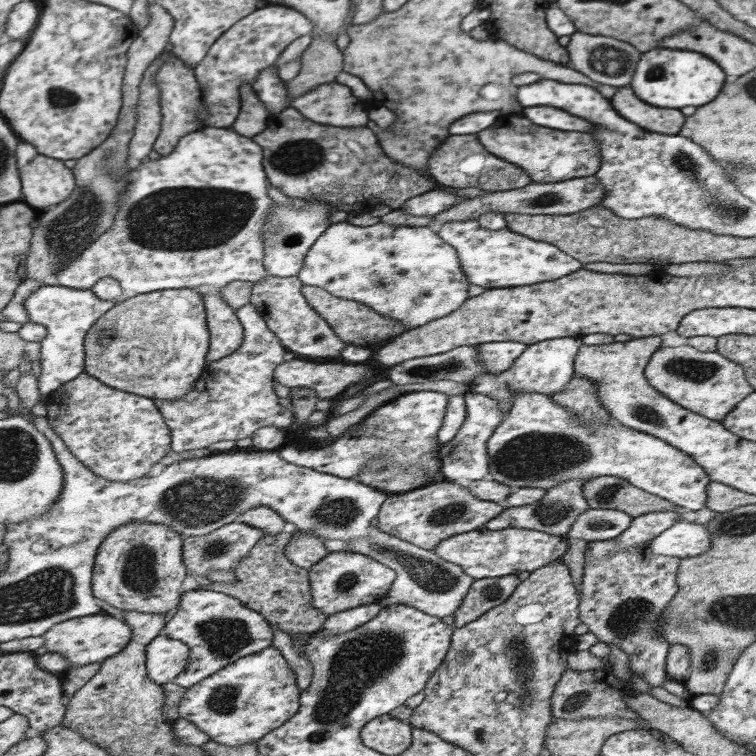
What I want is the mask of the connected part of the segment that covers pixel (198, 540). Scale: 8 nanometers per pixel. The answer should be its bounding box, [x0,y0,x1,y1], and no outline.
[184,520,264,577]

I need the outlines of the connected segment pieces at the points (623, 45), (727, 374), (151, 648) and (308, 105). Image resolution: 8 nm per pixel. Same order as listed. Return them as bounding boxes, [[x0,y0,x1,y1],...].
[[565,30,640,86],[644,345,752,423],[148,635,191,686],[290,80,367,127]]

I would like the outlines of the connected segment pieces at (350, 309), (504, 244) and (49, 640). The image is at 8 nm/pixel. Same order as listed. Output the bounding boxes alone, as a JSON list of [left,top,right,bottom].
[[301,285,407,346],[438,220,582,289],[44,615,133,666]]

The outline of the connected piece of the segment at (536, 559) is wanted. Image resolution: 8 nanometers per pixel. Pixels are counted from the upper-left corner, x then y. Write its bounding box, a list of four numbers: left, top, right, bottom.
[433,528,567,579]

